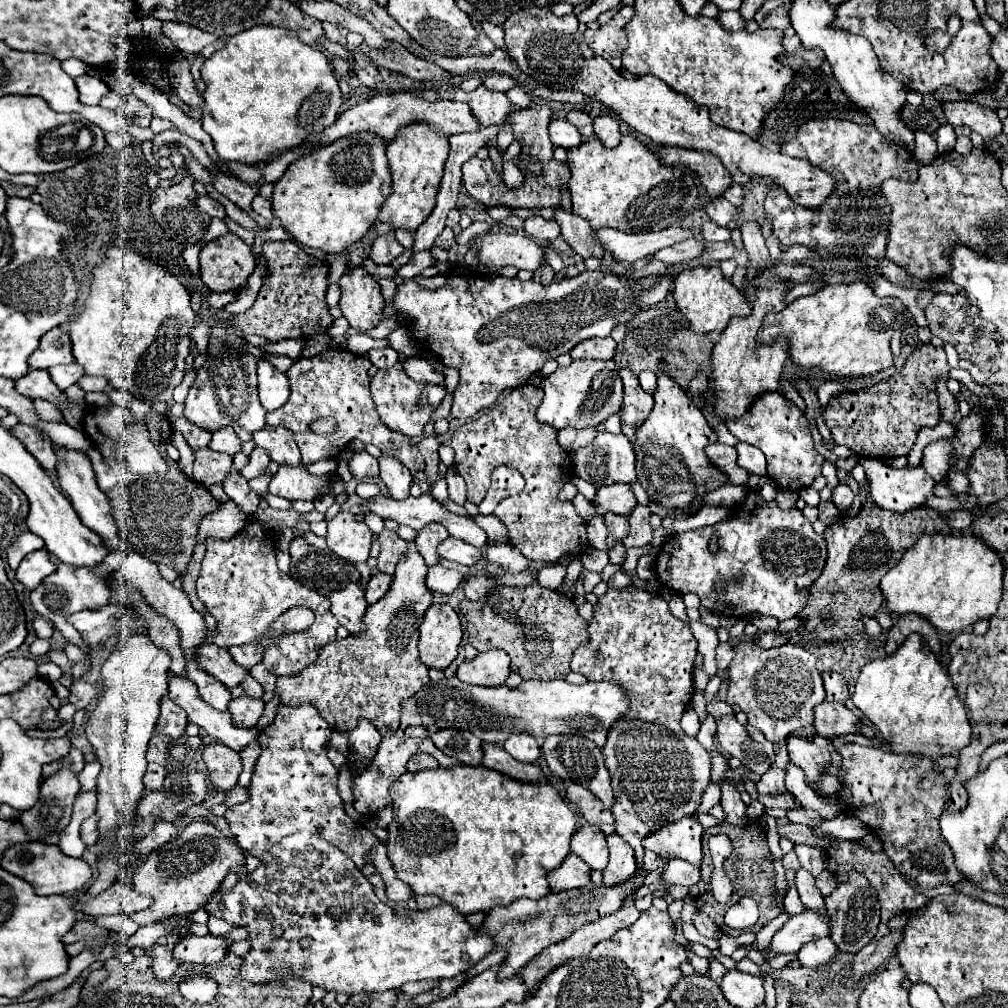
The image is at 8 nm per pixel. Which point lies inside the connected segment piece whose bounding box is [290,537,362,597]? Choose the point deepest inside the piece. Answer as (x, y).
(320, 570)

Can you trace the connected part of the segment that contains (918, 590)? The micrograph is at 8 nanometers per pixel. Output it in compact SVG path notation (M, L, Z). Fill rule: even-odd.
M972 531L962 535L924 533L898 565L884 575L880 589L892 613L918 613L940 631L958 631L996 613L1002 597L1002 579L1004 563L1000 563L1000 555Z

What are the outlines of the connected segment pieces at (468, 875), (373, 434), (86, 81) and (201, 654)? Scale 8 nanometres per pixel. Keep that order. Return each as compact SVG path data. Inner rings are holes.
M456 765L452 769L430 769L400 775L392 787L394 827L388 827L388 857L398 879L402 879L414 895L438 895L460 909L460 913L490 911L498 905L510 905L520 897L540 899L550 893L546 875L562 865L570 853L570 839L576 833L578 815L572 803L558 789L542 779L536 785L512 781L504 773L486 767Z
M326 349L320 355L302 357L294 361L294 365L286 371L286 375L290 377L290 385L292 385L290 399L284 407L266 413L266 423L282 425L294 433L294 441L302 453L304 465L316 463L322 457L336 457L338 449L344 449L352 439L360 439L364 443L374 443L376 447L380 447L382 453L394 455L410 471L412 469L424 471L424 457L418 451L418 447L412 443L412 439L404 437L402 433L390 431L380 421L380 415L376 413L376 405L370 393L370 377L368 377L370 367L372 363L368 361L368 357L350 353L346 349L340 349L340 351ZM320 417L334 417L338 423L336 433L328 437L318 437L310 433L308 425Z
M80 75L74 81L76 81L76 89L80 93L80 103L98 105L100 99L108 93L108 85L102 79L98 79L98 77Z
M212 643L196 647L194 661L198 663L198 667L202 671L206 671L214 679L222 681L228 689L240 685L246 679L246 675L248 675L246 669L242 669L240 665L236 665L232 661L228 649L222 649L222 647L212 645Z

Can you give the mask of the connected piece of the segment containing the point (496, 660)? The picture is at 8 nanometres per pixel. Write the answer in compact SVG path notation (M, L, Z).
M486 651L478 653L474 659L466 659L458 665L456 677L470 685L482 685L482 687L500 687L504 685L508 673L510 673L510 657L500 651Z

